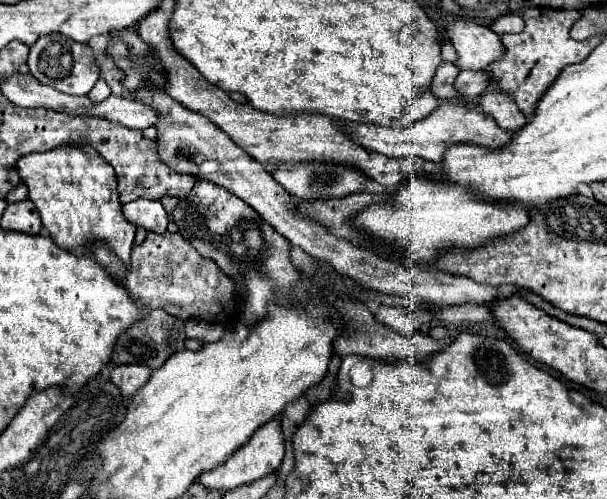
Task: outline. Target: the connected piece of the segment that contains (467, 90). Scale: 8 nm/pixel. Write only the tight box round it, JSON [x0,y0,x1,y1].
[454,71,488,99]

